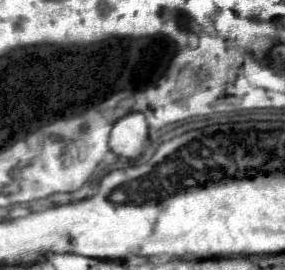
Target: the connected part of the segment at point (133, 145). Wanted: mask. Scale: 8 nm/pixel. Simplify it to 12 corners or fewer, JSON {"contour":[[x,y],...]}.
{"contour":[[142,112],[122,116],[110,132],[110,148],[136,158],[148,140]]}

